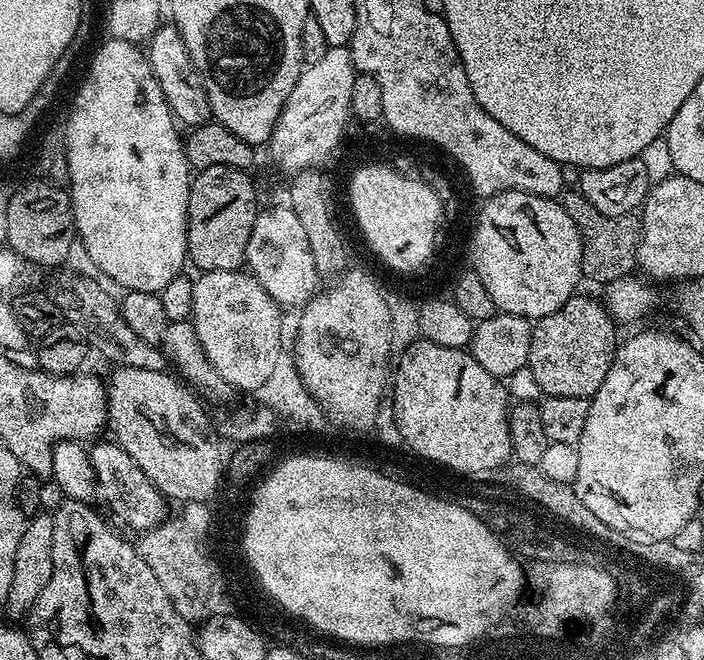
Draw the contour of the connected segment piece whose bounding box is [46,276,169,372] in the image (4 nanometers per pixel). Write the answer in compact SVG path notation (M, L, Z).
M60 276L52 285L47 285L46 291L52 297L52 301L64 311L65 321L79 326L89 349L96 351L97 348L106 359L113 360L113 365L116 366L165 371L169 367L169 362L163 351L150 342L144 342L130 330L130 326L123 320L117 297L112 297L99 284L101 281L96 280L91 280L88 276Z

